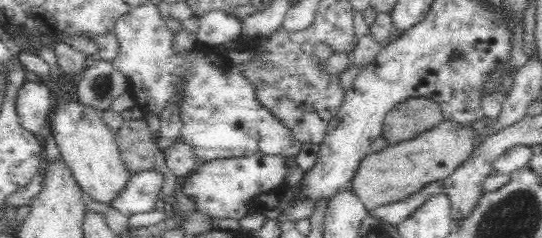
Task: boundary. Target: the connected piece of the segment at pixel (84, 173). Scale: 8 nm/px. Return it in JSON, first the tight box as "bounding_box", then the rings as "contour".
{"bounding_box":[49,100,132,207],"contour":[[[67,100],[54,107],[49,120],[59,147],[59,154],[71,168],[81,190],[90,200],[109,207],[115,205],[115,199],[119,199],[132,174],[120,157],[114,131],[103,123],[99,112],[96,108],[86,106],[78,100]]]}

